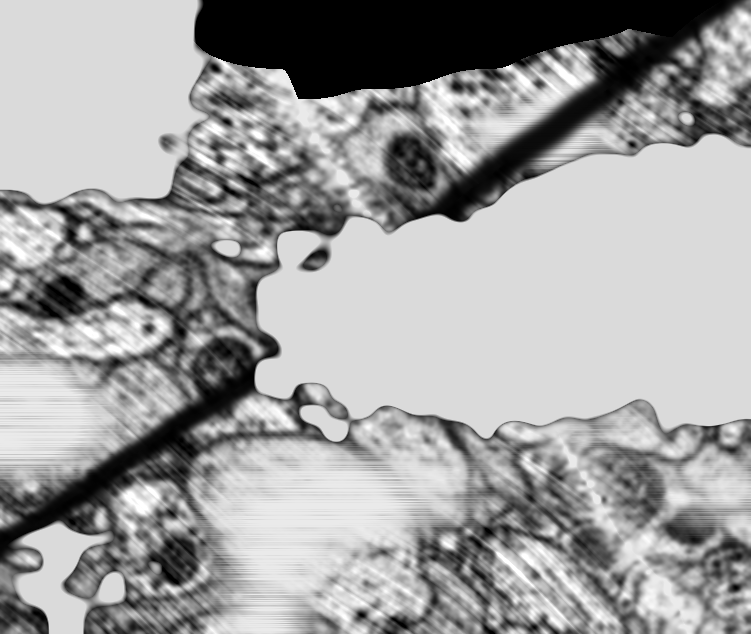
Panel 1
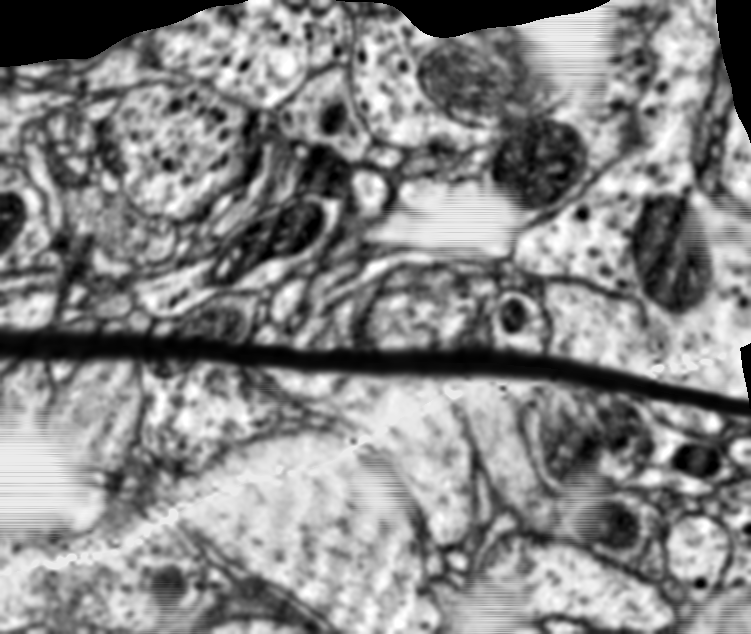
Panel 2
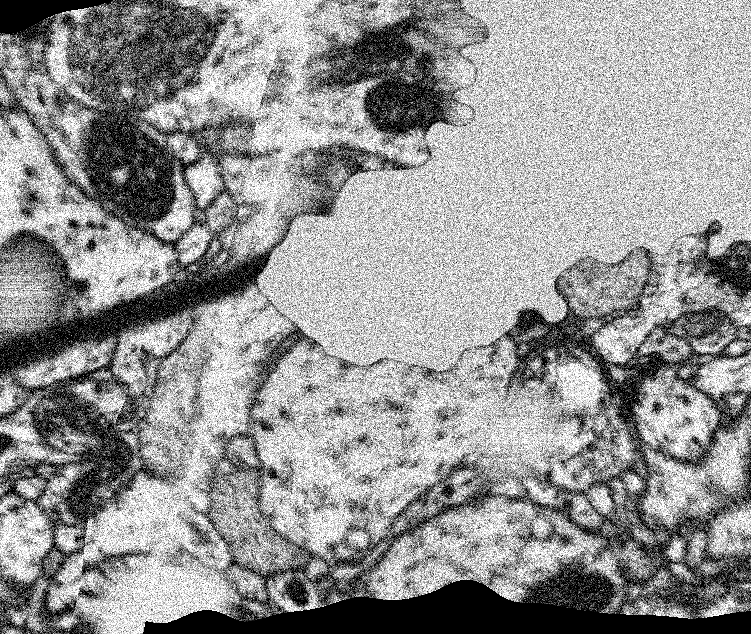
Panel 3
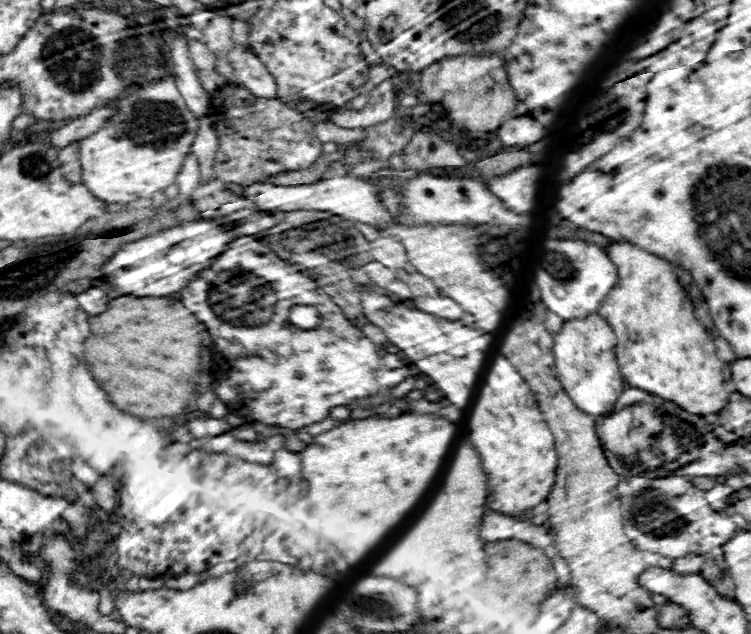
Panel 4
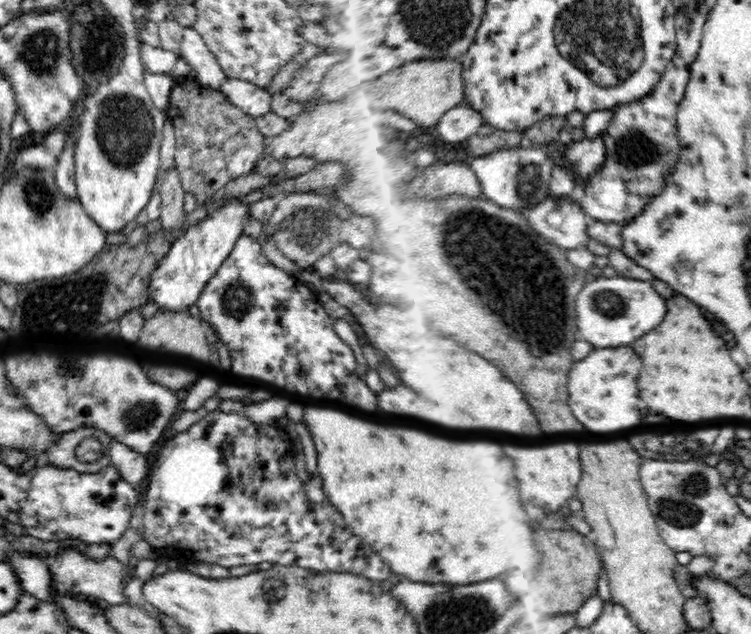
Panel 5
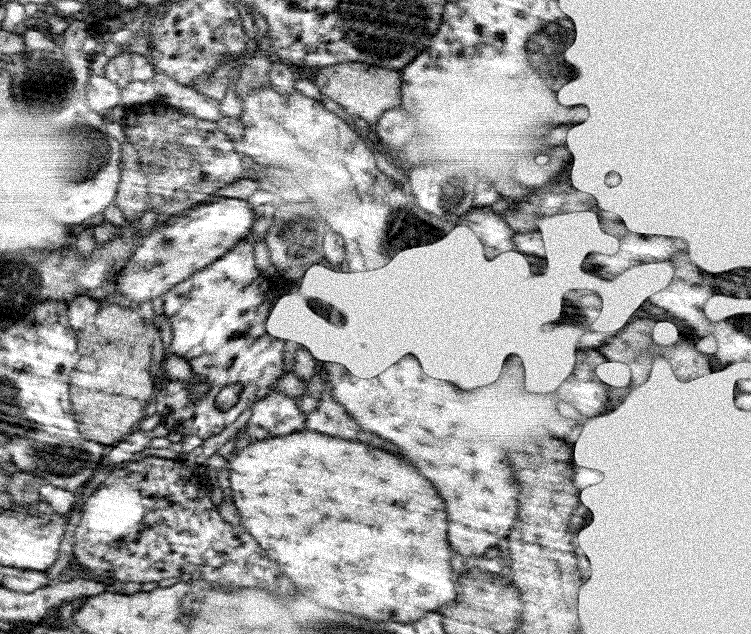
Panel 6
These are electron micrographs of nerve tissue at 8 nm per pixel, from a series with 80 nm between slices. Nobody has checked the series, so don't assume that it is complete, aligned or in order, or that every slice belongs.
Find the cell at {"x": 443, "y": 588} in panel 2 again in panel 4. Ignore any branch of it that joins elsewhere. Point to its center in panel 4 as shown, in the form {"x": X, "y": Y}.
{"x": 514, "y": 565}

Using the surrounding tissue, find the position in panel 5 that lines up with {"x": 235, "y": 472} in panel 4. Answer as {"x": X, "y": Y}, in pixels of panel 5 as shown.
{"x": 245, "y": 441}

